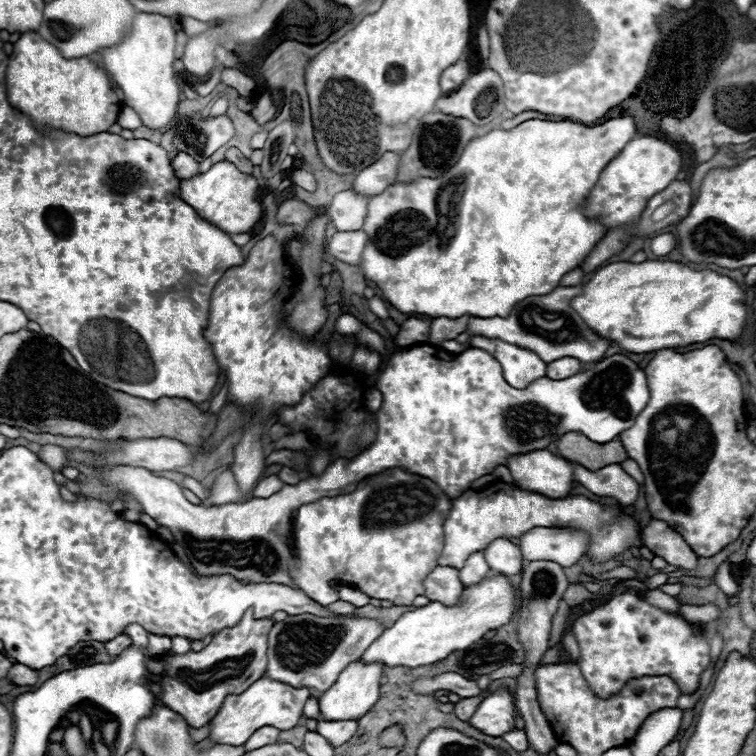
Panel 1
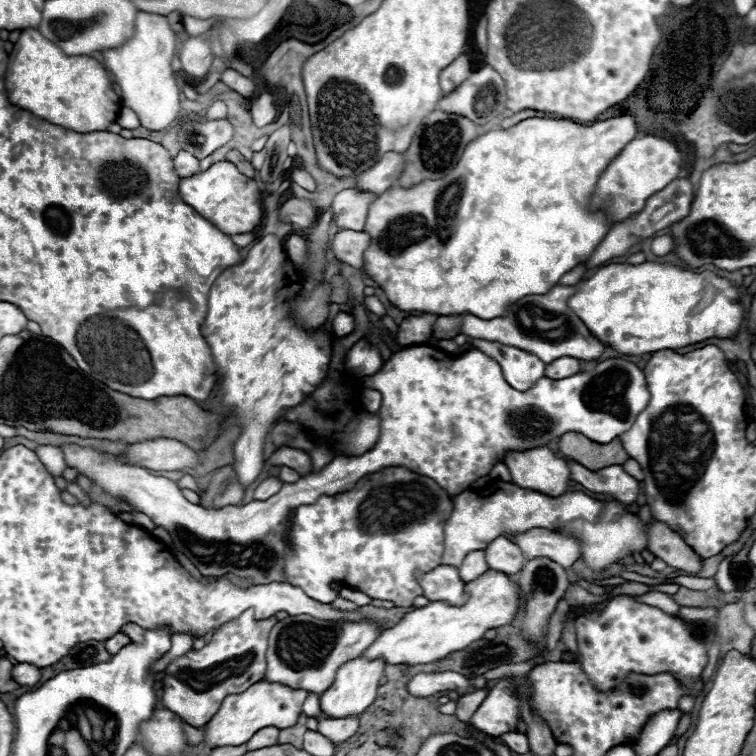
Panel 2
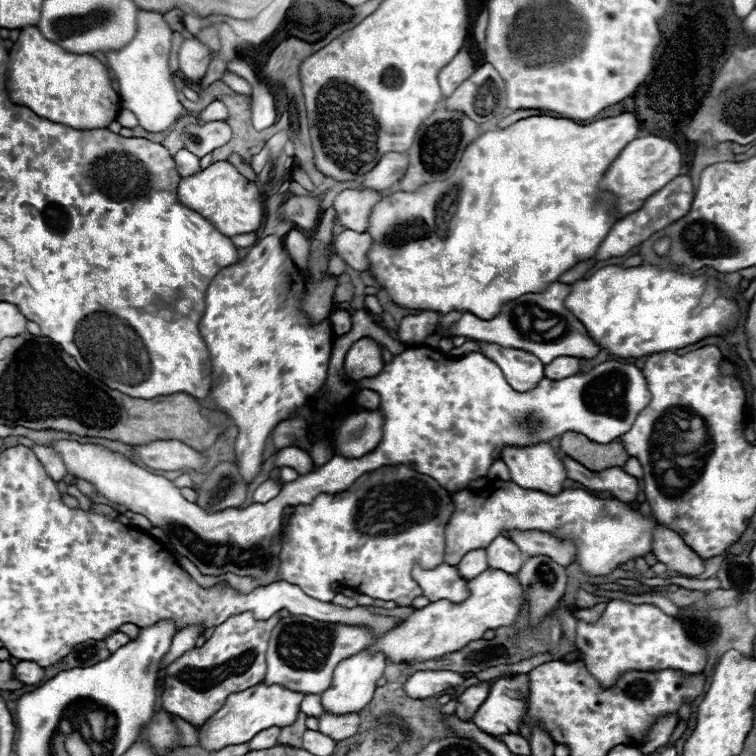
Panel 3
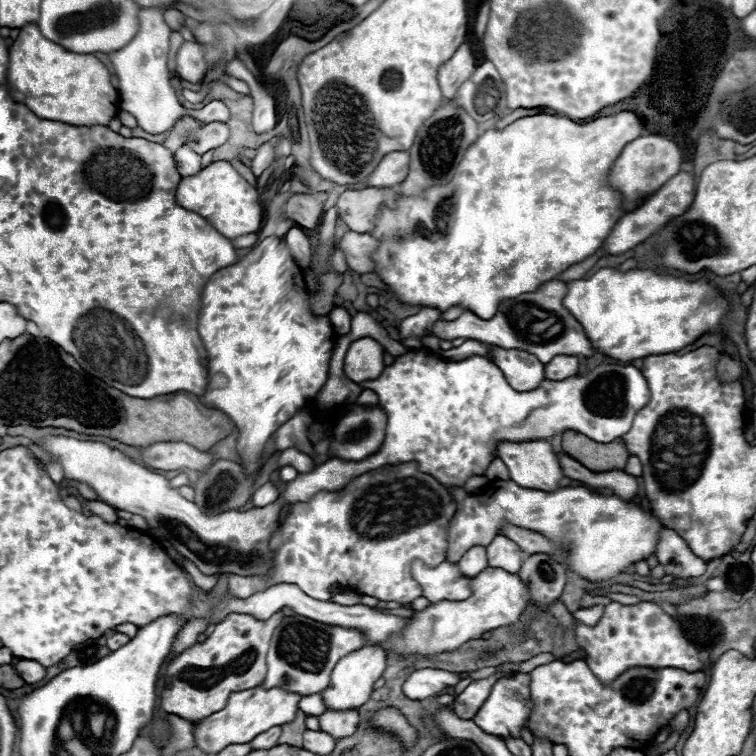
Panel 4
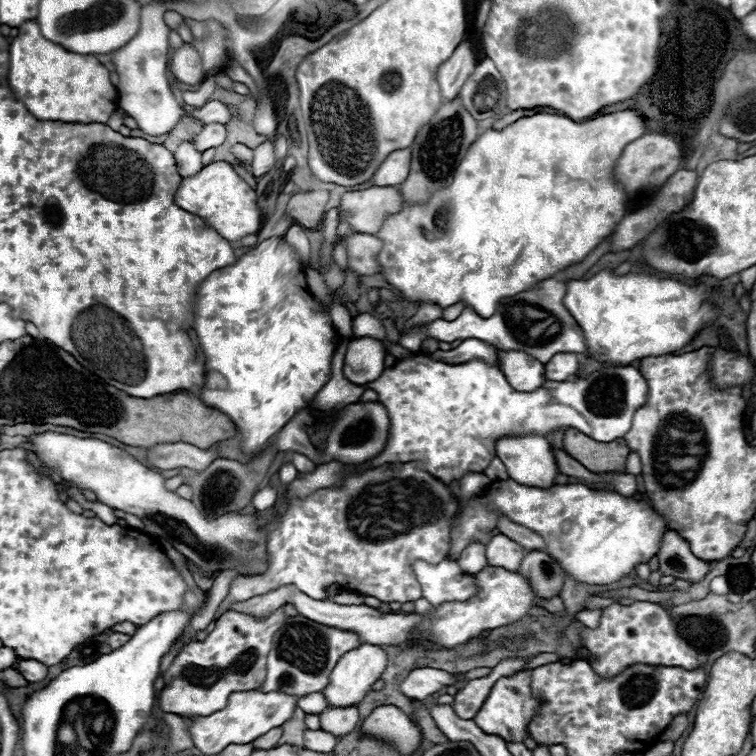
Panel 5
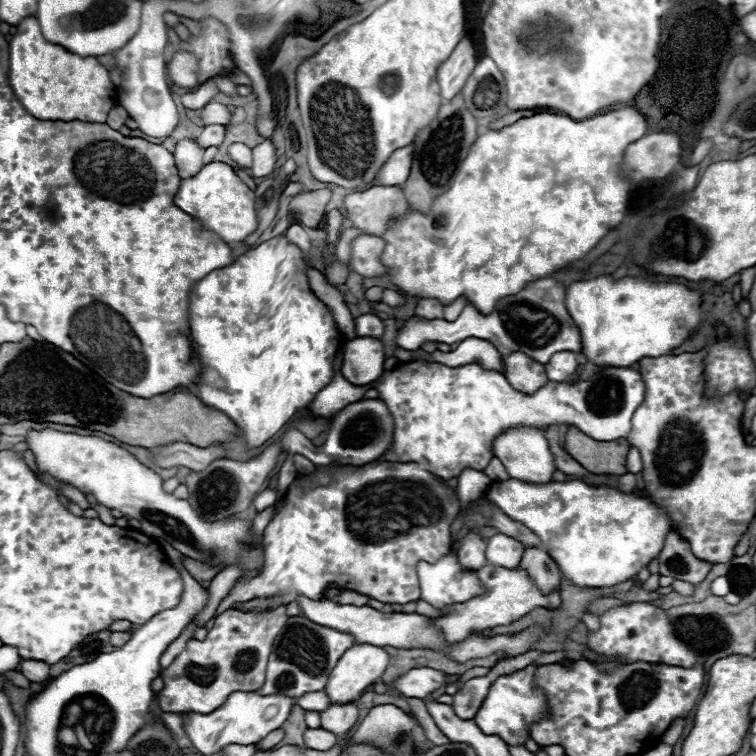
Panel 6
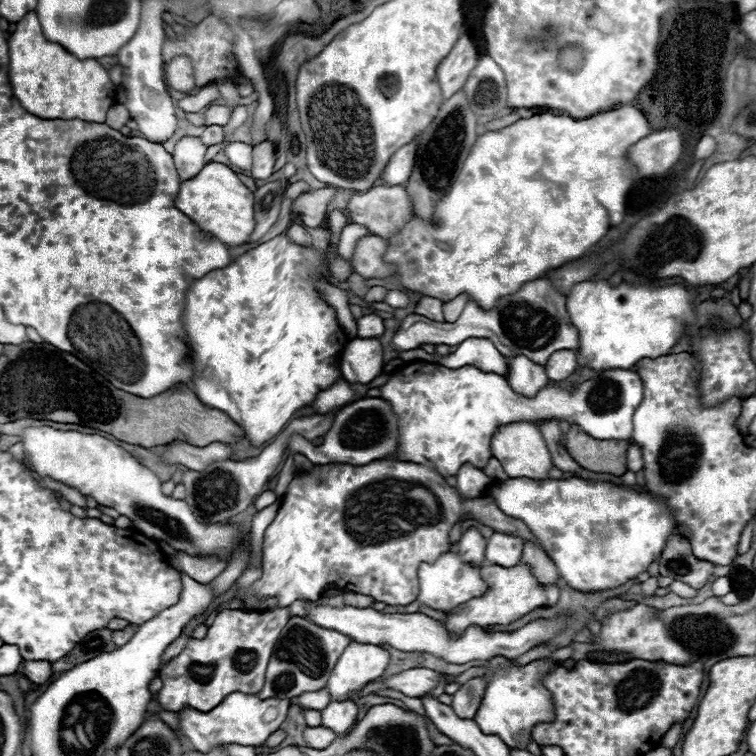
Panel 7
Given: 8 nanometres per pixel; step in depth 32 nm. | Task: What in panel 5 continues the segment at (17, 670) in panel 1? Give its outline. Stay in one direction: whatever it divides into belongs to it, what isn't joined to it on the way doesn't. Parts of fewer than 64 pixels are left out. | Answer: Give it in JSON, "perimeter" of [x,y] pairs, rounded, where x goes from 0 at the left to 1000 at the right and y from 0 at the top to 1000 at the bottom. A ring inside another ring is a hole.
{"perimeter":[[[26,873],[21,878],[21,886],[37,899],[37,902],[53,902],[63,892],[63,881],[58,881],[50,873]]]}

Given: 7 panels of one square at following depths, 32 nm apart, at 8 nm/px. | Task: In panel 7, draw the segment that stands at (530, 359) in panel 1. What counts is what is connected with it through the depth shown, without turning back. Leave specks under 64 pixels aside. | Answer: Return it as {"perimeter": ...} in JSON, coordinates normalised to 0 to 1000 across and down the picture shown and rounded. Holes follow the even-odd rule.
{"perimeter":[[[683,471],[683,476],[672,476],[672,481],[672,505],[683,521],[693,526],[706,526],[725,508],[720,484],[704,481],[701,476],[693,476],[693,471]]]}

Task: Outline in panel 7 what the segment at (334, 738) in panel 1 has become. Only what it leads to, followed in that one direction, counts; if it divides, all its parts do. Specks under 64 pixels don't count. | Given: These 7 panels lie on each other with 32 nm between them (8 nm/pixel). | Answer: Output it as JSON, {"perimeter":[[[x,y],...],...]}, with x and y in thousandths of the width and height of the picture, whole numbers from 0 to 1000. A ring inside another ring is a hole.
{"perimeter":[[[437,929],[431,939],[426,939],[426,960],[439,963],[444,971],[455,971],[474,952],[474,937],[468,929]]]}

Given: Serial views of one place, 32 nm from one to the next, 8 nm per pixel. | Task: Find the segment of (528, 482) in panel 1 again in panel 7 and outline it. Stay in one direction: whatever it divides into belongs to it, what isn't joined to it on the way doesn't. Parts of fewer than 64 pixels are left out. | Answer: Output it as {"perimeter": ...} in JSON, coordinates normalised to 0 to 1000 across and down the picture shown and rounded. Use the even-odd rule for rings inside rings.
{"perimeter":[[[680,558],[680,561],[661,561],[648,582],[651,603],[661,608],[667,624],[675,632],[701,632],[701,635],[722,635],[725,622],[730,616],[730,603],[714,577],[714,569],[701,558]]]}

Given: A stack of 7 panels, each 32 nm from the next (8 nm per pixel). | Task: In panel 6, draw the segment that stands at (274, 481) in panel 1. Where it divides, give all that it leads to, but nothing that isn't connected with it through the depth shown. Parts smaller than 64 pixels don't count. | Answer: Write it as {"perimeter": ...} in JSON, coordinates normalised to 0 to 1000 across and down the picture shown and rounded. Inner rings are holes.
{"perimeter":[[[352,646],[349,651],[344,651],[341,656],[339,656],[339,661],[333,664],[336,669],[339,669],[339,675],[344,677],[344,675],[349,675],[349,672],[354,672],[354,669],[360,669],[362,664],[365,664],[365,651],[362,648],[357,648],[357,646]]]}

